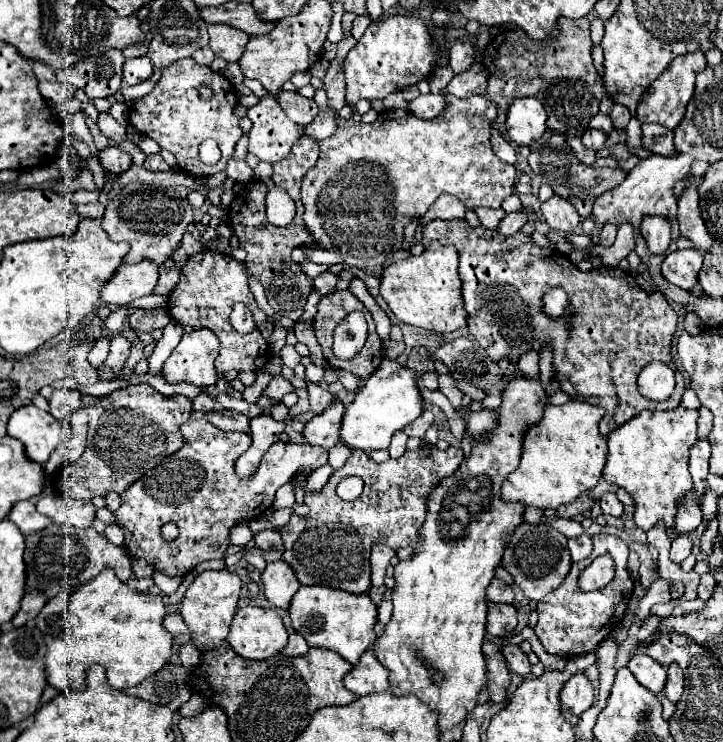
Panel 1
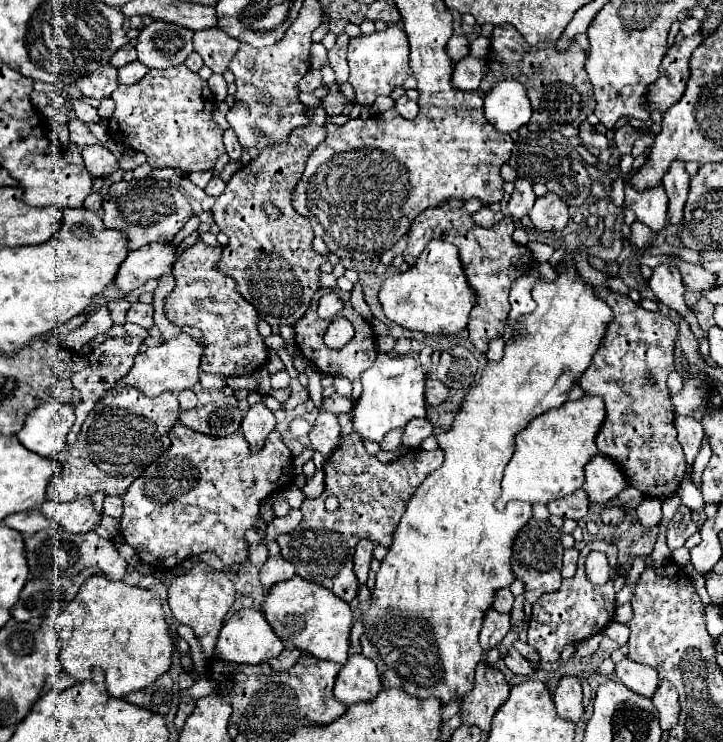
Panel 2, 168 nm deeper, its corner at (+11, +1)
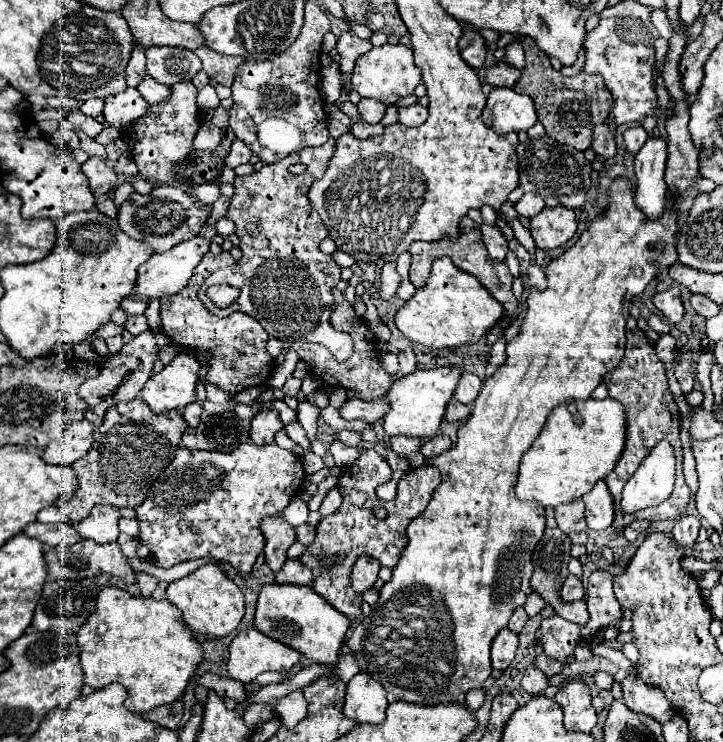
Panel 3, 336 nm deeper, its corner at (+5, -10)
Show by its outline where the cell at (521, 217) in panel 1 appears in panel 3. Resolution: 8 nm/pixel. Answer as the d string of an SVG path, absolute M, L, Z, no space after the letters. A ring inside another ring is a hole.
M527 192L527 194L515 204L517 214L519 214L519 216L525 216L525 218L533 218L533 216L539 214L543 208L545 208L545 200L543 200L537 192Z

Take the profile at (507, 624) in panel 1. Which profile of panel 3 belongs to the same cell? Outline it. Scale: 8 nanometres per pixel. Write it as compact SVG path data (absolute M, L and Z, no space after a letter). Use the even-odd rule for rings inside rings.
M503 628L495 640L493 640L493 646L491 646L491 662L493 662L493 668L497 670L505 670L511 660L515 658L515 652L517 652L517 634L513 634L509 628Z

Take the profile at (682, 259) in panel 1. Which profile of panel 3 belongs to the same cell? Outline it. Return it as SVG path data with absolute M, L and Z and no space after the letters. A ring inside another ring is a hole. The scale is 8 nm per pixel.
M669 288L665 292L657 292L653 296L653 304L663 312L663 316L675 324L683 318L683 304L681 304L681 292L679 288Z

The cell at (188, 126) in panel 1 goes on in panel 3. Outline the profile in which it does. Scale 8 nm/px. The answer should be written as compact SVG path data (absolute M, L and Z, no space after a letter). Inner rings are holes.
M179 82L173 86L173 96L157 106L151 106L151 112L135 120L129 136L135 146L131 150L133 160L139 168L139 176L145 180L157 180L171 184L177 180L173 164L183 164L193 152L193 138L199 130L199 108L195 104L197 88L191 82Z

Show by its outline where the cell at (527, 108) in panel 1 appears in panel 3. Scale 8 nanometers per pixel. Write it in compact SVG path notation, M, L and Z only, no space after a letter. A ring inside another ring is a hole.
M493 88L483 110L483 120L495 132L529 130L537 122L533 100L511 88Z

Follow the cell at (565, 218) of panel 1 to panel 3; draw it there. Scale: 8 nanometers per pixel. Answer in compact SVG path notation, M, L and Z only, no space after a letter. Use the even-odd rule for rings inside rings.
M565 206L545 208L543 212L531 218L529 230L539 248L543 250L557 248L575 236L577 232L575 212Z

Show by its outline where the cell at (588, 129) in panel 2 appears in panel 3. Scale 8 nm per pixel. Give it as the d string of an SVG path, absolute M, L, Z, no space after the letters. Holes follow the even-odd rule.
M599 124L599 126L595 126L595 140L593 140L593 146L591 146L591 148L593 148L599 156L603 156L605 160L615 156L617 144L615 144L615 136L613 136L613 130L609 128L609 124Z

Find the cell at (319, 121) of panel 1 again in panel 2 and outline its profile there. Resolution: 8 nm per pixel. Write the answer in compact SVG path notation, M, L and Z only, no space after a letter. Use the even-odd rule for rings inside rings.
M333 93L333 95L327 95L327 97L323 97L321 101L323 101L323 103L321 103L321 107L325 109L325 115L329 115L329 117L335 117L335 115L343 113L345 103L349 103L349 101L343 97L343 93Z

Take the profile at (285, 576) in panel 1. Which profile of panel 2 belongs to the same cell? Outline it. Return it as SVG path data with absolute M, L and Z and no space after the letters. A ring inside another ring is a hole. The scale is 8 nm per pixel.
M281 555L269 557L259 571L259 581L263 585L263 593L267 595L273 585L277 585L281 581L289 581L293 575L295 575L295 567L289 561L285 561Z

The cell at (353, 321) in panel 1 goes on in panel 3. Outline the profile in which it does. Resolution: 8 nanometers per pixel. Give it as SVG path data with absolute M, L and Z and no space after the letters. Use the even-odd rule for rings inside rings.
M329 138L323 146L317 148L305 148L299 154L291 154L287 156L287 160L281 160L277 164L267 164L261 170L249 174L249 176L237 176L235 178L235 194L231 198L229 204L229 212L227 218L231 218L237 224L237 236L241 240L239 248L243 250L243 258L229 268L221 268L217 272L213 272L199 288L199 300L205 304L205 308L209 308L213 314L217 314L219 318L229 316L231 312L245 312L247 316L255 318L265 332L271 338L283 340L283 342L315 342L315 344L323 344L327 346L339 360L347 360L353 352L353 340L351 336L347 336L341 330L335 330L329 322L331 312L335 310L335 302L333 302L333 288L337 286L337 282L341 280L341 266L335 264L333 256L327 256L319 250L319 242L323 238L327 238L327 228L321 220L319 214L315 214L311 202L309 202L309 188L311 184L323 176L323 172L327 170L327 164L331 160L331 156L335 154L335 140ZM303 162L307 164L307 172L301 176L293 176L287 172L287 166ZM213 284L229 284L241 290L241 296L235 304L231 304L229 308L221 310L217 308L207 296L205 290Z

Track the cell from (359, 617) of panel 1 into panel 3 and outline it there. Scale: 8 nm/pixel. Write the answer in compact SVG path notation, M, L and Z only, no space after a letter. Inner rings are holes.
M265 584L259 592L253 626L259 628L265 636L295 648L309 660L331 668L339 660L339 650L349 628L349 618L331 608L331 604L327 604L323 598L319 598L319 594L311 586Z

